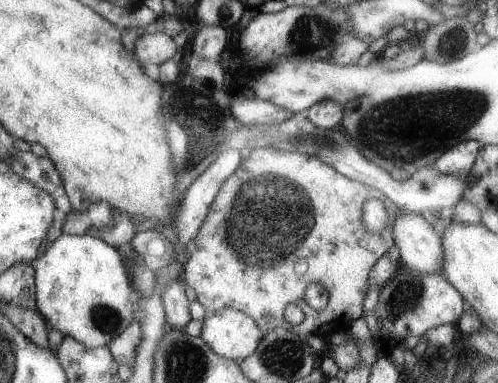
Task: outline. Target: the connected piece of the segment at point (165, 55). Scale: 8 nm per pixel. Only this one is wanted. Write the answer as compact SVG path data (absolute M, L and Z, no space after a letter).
M163 31L146 32L135 41L134 55L141 65L159 65L174 57L177 45Z

